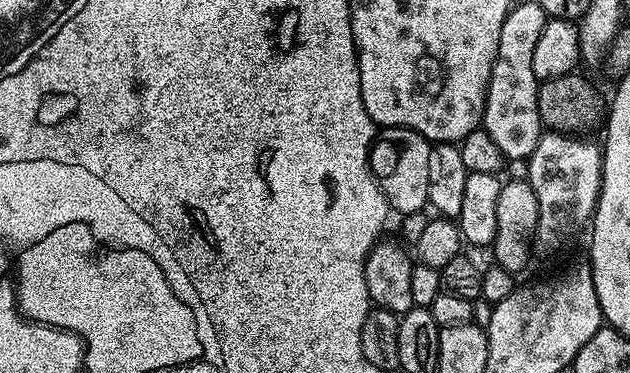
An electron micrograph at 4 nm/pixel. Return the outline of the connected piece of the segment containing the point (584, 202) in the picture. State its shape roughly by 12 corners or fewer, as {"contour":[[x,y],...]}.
{"contour":[[546,130],[529,154],[531,251],[549,259],[590,226],[603,151]]}

